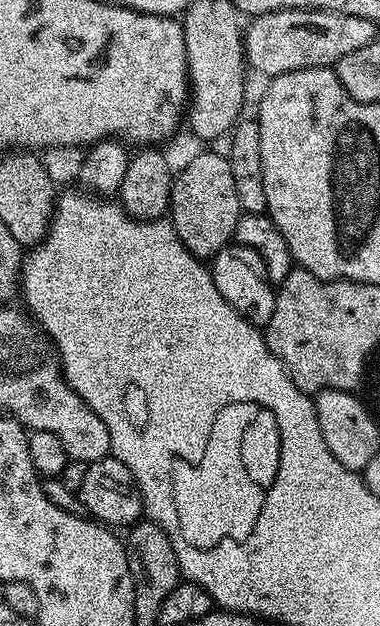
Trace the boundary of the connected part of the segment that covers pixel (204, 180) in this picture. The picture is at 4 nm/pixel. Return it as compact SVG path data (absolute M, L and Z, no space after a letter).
M198 153L182 170L177 170L174 177L174 186L170 189L170 211L168 220L174 225L176 235L184 247L199 259L212 259L222 248L234 241L236 223L243 214L240 199L236 195L236 182L232 176L230 158L222 153Z

